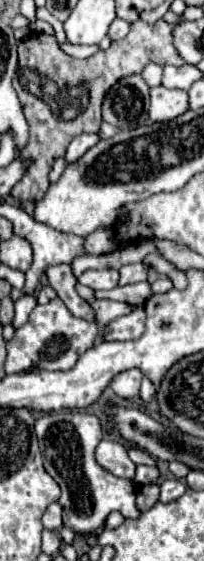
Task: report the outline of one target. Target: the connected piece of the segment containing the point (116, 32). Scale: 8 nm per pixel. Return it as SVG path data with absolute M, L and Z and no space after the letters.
M115 19L115 21L111 23L109 31L107 31L107 37L109 37L111 41L119 41L119 39L123 39L123 37L127 35L127 31L129 31L129 23L123 21L123 19Z

